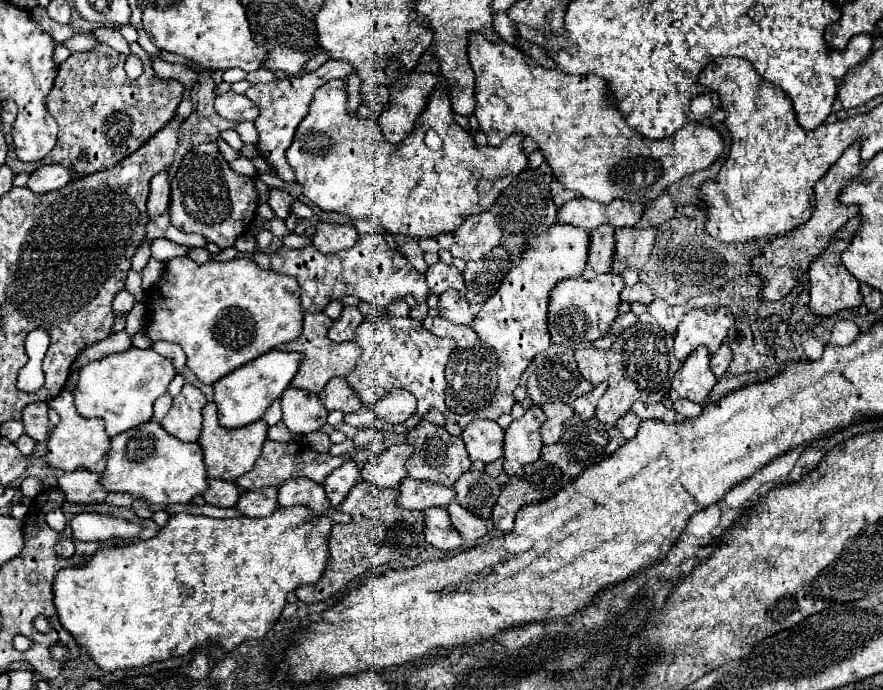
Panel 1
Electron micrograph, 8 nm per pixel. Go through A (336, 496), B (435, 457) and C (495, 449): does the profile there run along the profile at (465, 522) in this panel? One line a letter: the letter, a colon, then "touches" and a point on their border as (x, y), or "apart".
A: apart
B: apart
C: apart

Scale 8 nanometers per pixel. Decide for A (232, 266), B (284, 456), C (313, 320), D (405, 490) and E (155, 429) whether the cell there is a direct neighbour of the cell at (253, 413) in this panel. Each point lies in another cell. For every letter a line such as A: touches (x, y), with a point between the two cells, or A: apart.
A: touches (244, 364)
B: apart
C: touches (299, 363)
D: apart
E: apart

